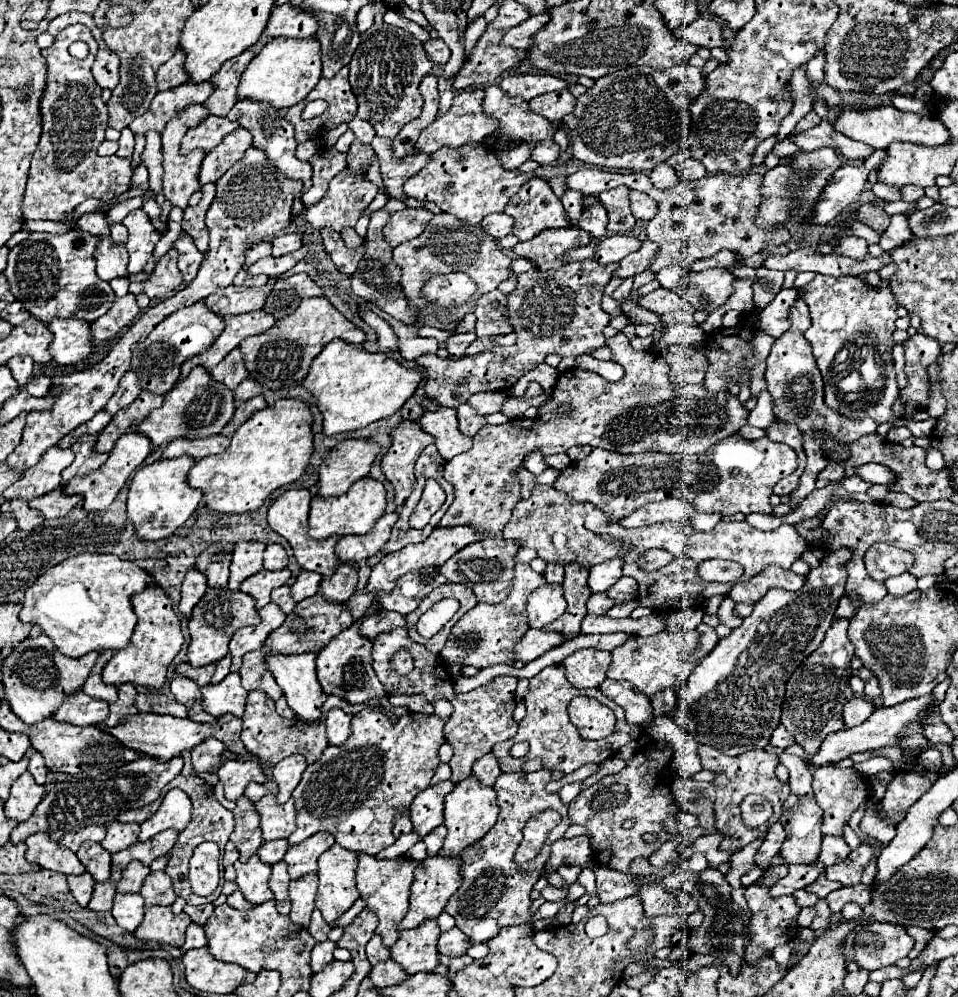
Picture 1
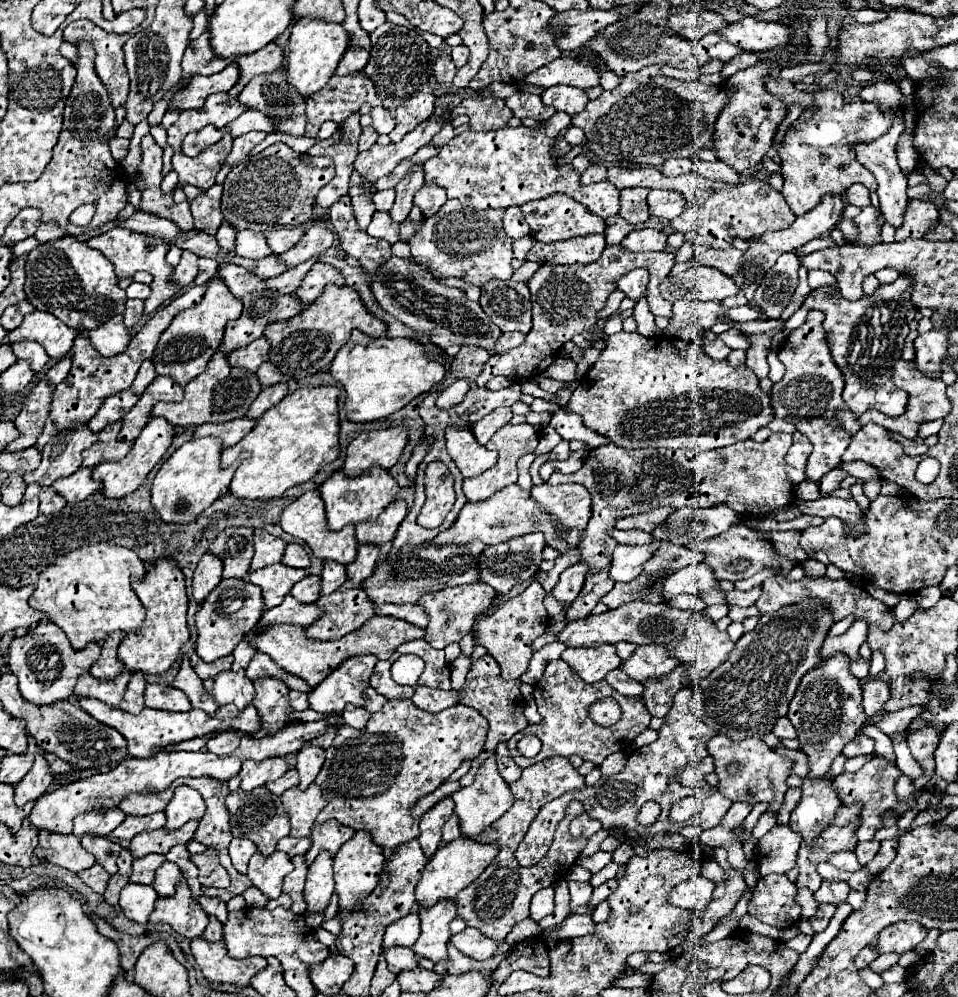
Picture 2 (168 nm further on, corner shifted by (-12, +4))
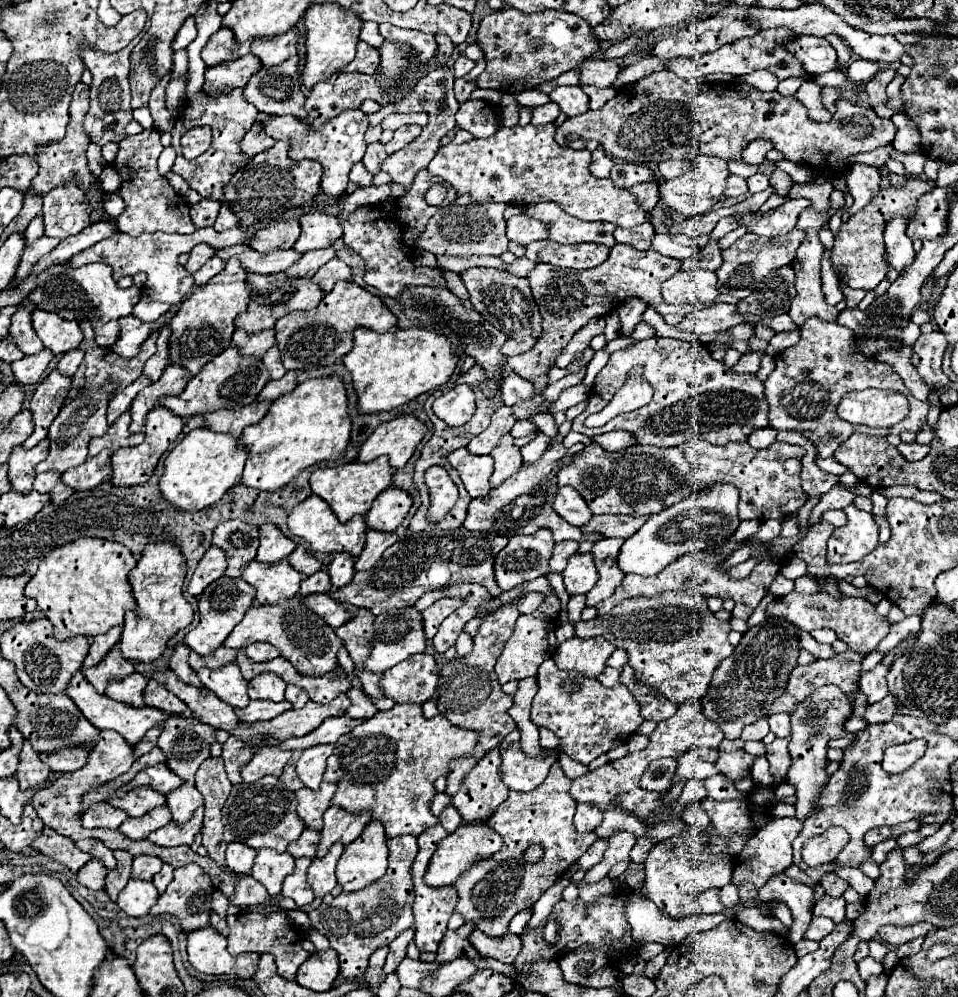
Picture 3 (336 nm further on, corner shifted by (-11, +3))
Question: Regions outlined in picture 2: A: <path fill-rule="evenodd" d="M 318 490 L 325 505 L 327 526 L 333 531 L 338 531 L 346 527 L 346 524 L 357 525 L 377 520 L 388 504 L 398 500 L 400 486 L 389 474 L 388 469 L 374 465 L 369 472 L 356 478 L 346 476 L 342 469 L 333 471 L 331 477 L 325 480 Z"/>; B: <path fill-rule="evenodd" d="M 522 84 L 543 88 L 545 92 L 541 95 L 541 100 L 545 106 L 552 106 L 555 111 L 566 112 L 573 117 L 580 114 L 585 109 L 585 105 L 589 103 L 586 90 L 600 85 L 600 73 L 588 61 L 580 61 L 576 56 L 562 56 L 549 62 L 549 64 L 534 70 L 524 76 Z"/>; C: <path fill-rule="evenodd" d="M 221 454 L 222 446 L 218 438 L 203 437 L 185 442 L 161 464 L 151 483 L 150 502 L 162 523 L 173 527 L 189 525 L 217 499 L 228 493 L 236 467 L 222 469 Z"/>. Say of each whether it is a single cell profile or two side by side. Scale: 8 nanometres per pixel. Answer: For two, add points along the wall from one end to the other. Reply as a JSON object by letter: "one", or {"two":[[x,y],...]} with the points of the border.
{"A":"one","B":{"two":[[544,89],[557,84],[566,84],[581,87],[585,90]]},"C":"one"}

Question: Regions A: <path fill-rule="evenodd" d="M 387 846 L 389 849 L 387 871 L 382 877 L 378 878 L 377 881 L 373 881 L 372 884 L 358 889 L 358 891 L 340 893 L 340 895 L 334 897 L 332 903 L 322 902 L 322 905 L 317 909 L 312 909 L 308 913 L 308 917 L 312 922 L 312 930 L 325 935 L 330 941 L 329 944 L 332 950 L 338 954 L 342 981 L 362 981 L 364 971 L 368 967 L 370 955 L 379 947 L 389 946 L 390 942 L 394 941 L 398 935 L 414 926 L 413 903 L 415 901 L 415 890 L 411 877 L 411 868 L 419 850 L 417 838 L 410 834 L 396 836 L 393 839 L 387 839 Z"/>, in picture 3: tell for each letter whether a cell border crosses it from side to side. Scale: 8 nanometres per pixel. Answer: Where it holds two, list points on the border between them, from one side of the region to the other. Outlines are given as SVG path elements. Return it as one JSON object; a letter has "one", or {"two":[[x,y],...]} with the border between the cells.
{"A":"one"}

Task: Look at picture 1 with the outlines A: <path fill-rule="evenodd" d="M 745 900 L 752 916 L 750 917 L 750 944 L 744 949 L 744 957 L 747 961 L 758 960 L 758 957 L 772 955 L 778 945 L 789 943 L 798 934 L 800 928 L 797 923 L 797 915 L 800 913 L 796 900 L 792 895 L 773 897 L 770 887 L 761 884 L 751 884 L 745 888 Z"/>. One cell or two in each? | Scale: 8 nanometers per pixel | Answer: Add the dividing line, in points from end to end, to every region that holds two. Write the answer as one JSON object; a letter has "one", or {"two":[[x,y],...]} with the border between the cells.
{"A":"one"}

